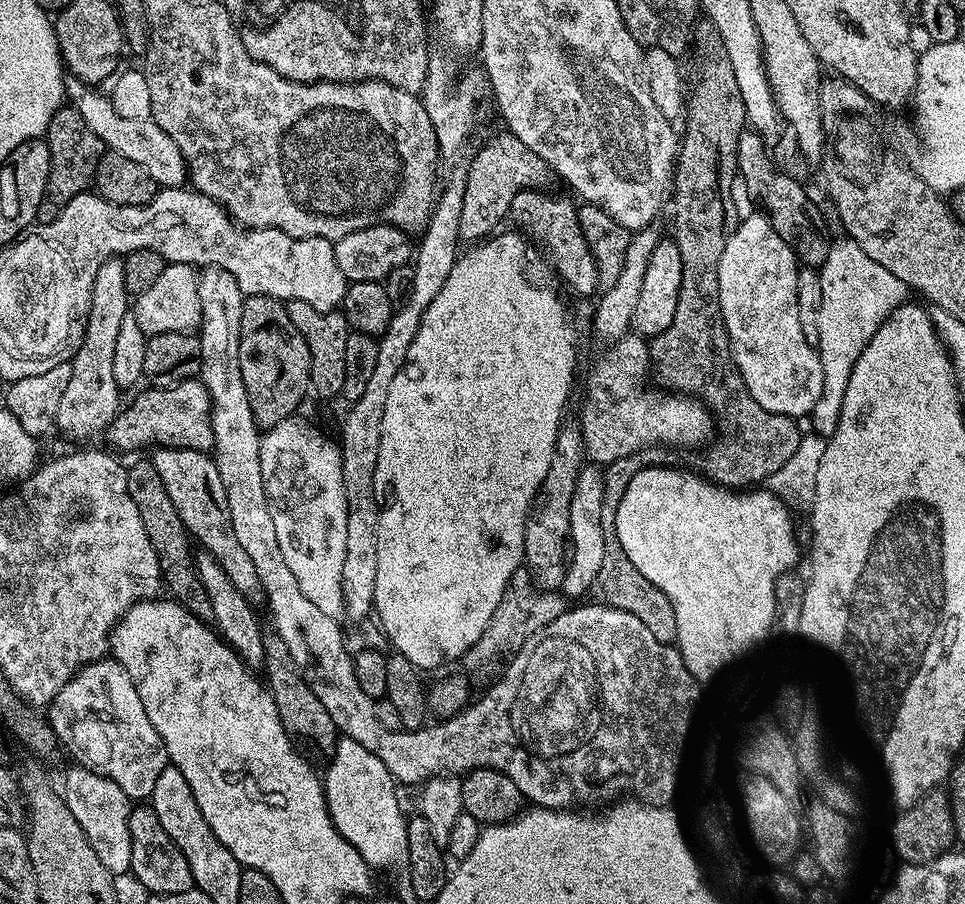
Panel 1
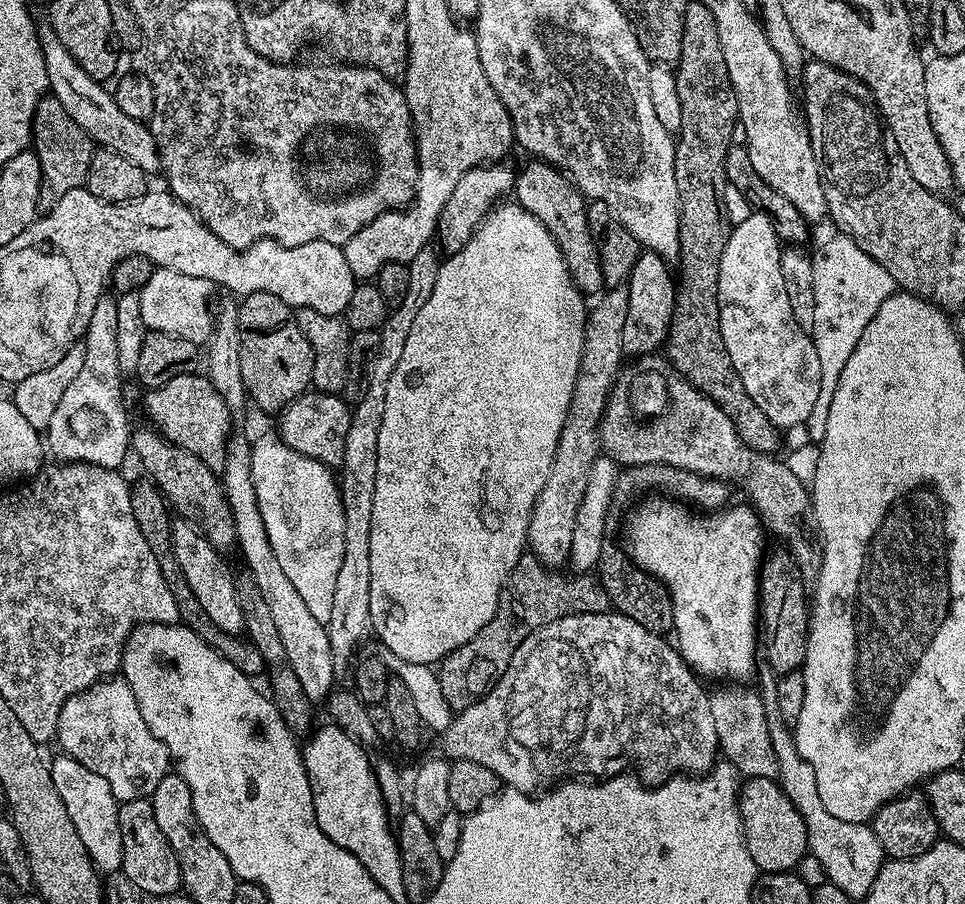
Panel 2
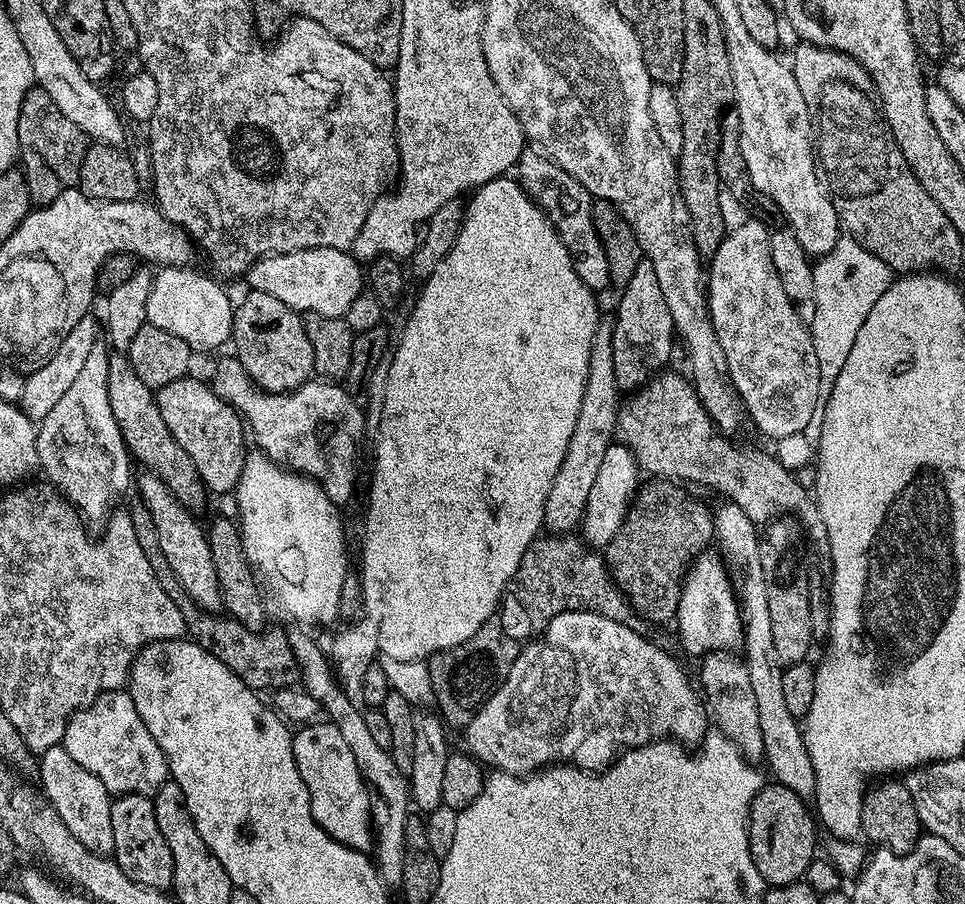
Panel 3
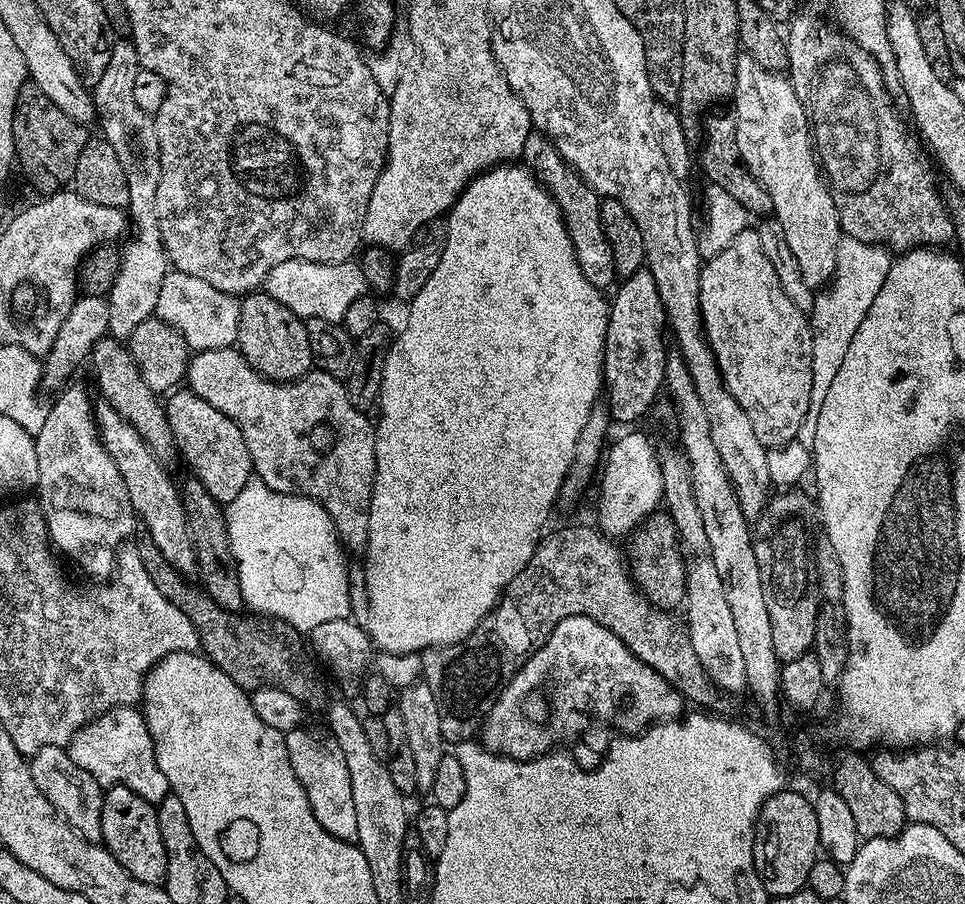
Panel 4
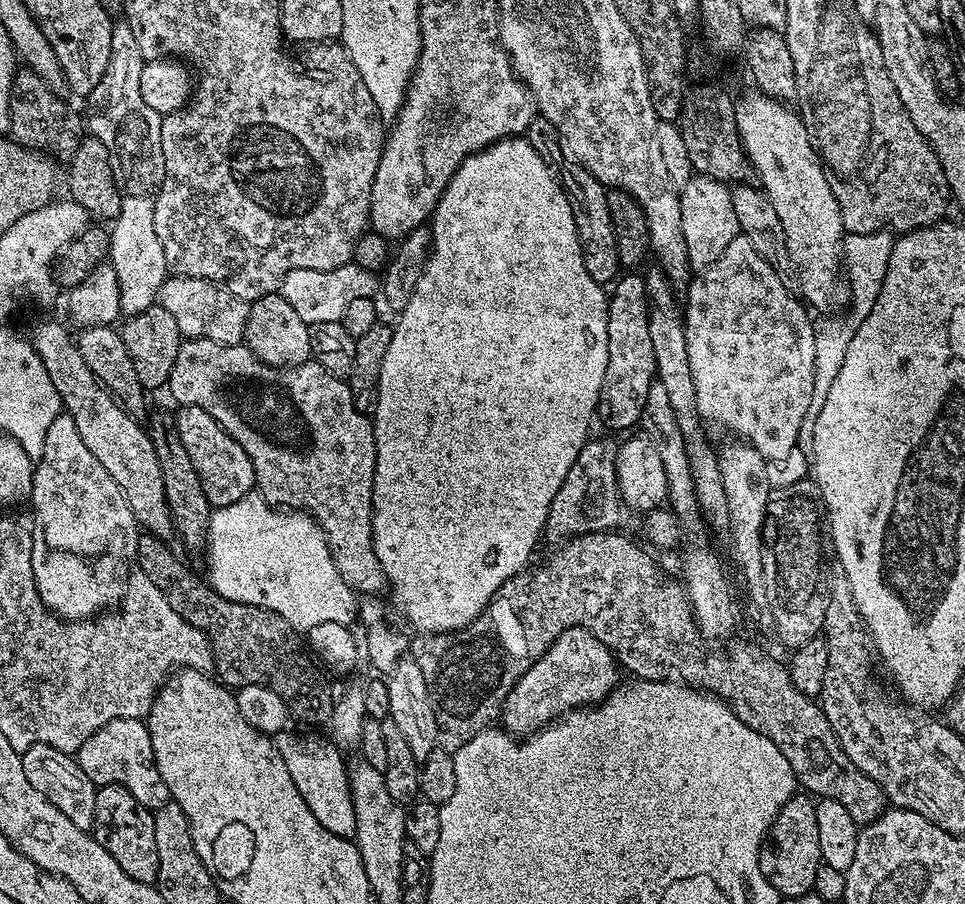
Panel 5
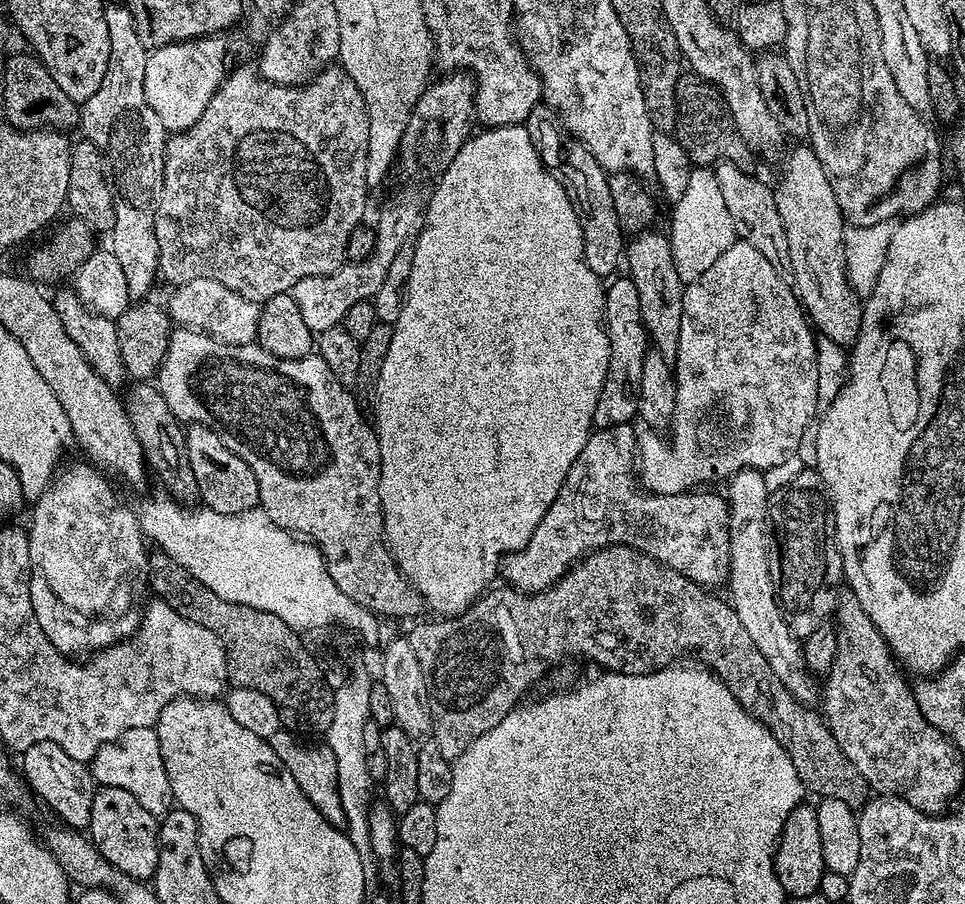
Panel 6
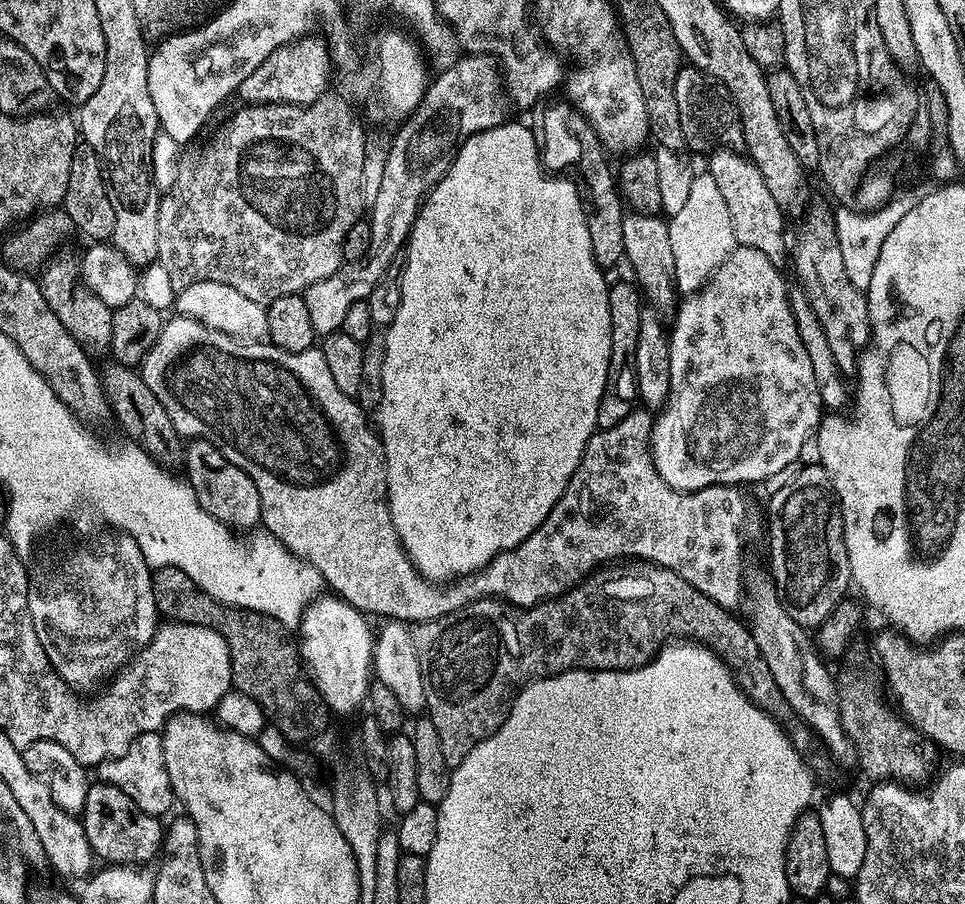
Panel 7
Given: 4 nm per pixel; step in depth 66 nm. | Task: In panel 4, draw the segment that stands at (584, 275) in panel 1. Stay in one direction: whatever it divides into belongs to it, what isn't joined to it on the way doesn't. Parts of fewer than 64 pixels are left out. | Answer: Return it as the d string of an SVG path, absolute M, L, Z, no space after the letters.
M533 130L526 138L522 160L528 171L547 188L560 207L570 242L574 246L574 254L578 258L578 266L582 266L582 274L586 274L586 282L601 290L608 290L608 287L611 289L618 277L614 270L614 254L610 254L610 242L606 242L606 234L602 230L601 197L561 158L560 151L553 146L551 140L540 132Z

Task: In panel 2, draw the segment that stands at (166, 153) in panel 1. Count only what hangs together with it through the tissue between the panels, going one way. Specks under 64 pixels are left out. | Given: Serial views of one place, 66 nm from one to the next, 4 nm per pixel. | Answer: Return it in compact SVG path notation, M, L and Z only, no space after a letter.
M41 23L38 35L40 46L44 50L48 86L51 95L62 102L62 110L66 110L66 114L70 114L70 118L74 118L74 122L78 122L78 126L82 126L82 130L86 130L88 137L100 148L109 148L111 152L130 158L130 162L134 162L134 166L138 166L146 174L159 173L162 168L160 148L152 137L151 127L145 121L135 120L124 113L118 107L115 95L109 89L107 92L104 89L107 87L101 81L90 78L90 74L86 74L86 70L82 70L82 66L74 62L70 50L62 46L51 24Z

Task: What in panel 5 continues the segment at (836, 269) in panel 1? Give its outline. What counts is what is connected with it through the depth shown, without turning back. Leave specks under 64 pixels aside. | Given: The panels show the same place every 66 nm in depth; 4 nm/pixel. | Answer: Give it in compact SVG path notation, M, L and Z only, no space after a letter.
M891 231L871 232L870 234L854 234L847 233L844 237L842 245L842 268L846 273L848 281L848 295L850 297L850 312L856 317L844 316L848 314L828 314L823 318L815 321L814 327L814 394L810 398L810 410L806 410L806 418L802 422L802 430L798 430L798 438L796 439L797 448L811 454L814 450L814 422L818 422L818 413L822 410L822 402L826 402L826 394L830 394L830 385L834 382L834 378L838 378L838 370L842 370L842 362L846 362L846 350L850 350L850 338L854 338L858 327L857 318L863 318L868 315L868 311L874 306L874 302L878 298L878 294L882 290L882 282L886 278L886 266L890 262L890 254L894 236Z

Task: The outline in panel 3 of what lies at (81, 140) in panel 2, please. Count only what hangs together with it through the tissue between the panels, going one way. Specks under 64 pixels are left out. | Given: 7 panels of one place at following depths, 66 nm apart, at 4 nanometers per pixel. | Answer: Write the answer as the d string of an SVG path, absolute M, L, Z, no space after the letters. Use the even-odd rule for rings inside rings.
M34 86L22 100L22 110L18 114L19 163L28 182L28 193L33 205L43 206L54 202L58 194L80 183L82 158L90 141L88 136L58 106L54 106L50 94L39 86ZM24 163L24 164L23 164Z

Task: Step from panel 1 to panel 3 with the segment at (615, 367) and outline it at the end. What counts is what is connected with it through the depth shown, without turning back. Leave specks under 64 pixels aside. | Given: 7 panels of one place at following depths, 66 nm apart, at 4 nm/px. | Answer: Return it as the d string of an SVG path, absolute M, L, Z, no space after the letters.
M669 370L661 371L659 374L652 377L643 388L639 389L631 398L625 399L621 403L617 414L616 414L616 436L618 437L619 443L625 444L629 450L632 451L632 457L636 459L637 464L640 465L641 469L649 477L663 477L663 478L675 478L680 482L688 482L686 480L693 480L696 484L709 484L710 487L716 491L721 492L721 497L727 498L731 503L736 504L744 513L746 518L750 518L753 524L757 526L764 526L769 523L770 518L779 518L782 516L793 516L795 519L800 521L802 529L802 548L806 550L806 556L803 555L806 562L804 565L804 577L808 584L809 593L816 594L816 591L825 591L832 576L832 555L830 554L830 540L829 535L826 531L826 522L822 522L820 517L820 507L816 504L813 493L809 491L807 487L804 487L797 480L797 473L790 472L788 469L782 467L779 462L776 461L775 455L769 454L768 456L764 452L739 452L734 445L731 444L731 439L725 438L717 429L714 427L711 418L708 416L708 411L702 406L702 402L698 398L695 388L692 386L691 379L687 375L681 374L679 376L676 372L668 372Z

